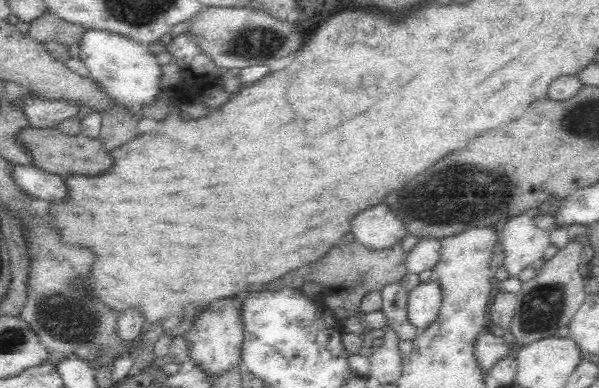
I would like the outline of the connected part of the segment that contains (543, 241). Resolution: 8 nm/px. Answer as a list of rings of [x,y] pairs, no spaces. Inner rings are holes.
[[[531,213],[510,217],[498,234],[502,245],[504,270],[508,276],[519,276],[532,263],[541,263],[545,250],[551,245],[550,232],[536,227]]]

